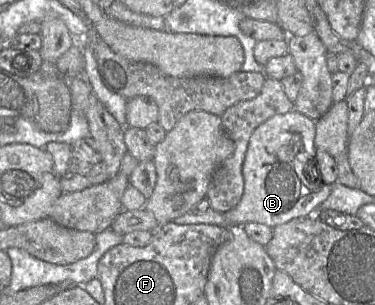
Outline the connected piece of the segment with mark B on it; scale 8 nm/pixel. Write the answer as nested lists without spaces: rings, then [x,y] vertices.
[[[293,109],[269,118],[253,131],[242,164],[243,194],[234,208],[223,213],[224,225],[221,227],[243,226],[248,222],[257,222],[274,228],[298,217],[316,216],[320,205],[329,197],[332,185],[317,180],[319,164],[313,162],[317,149],[314,143],[315,123],[316,121]]]

